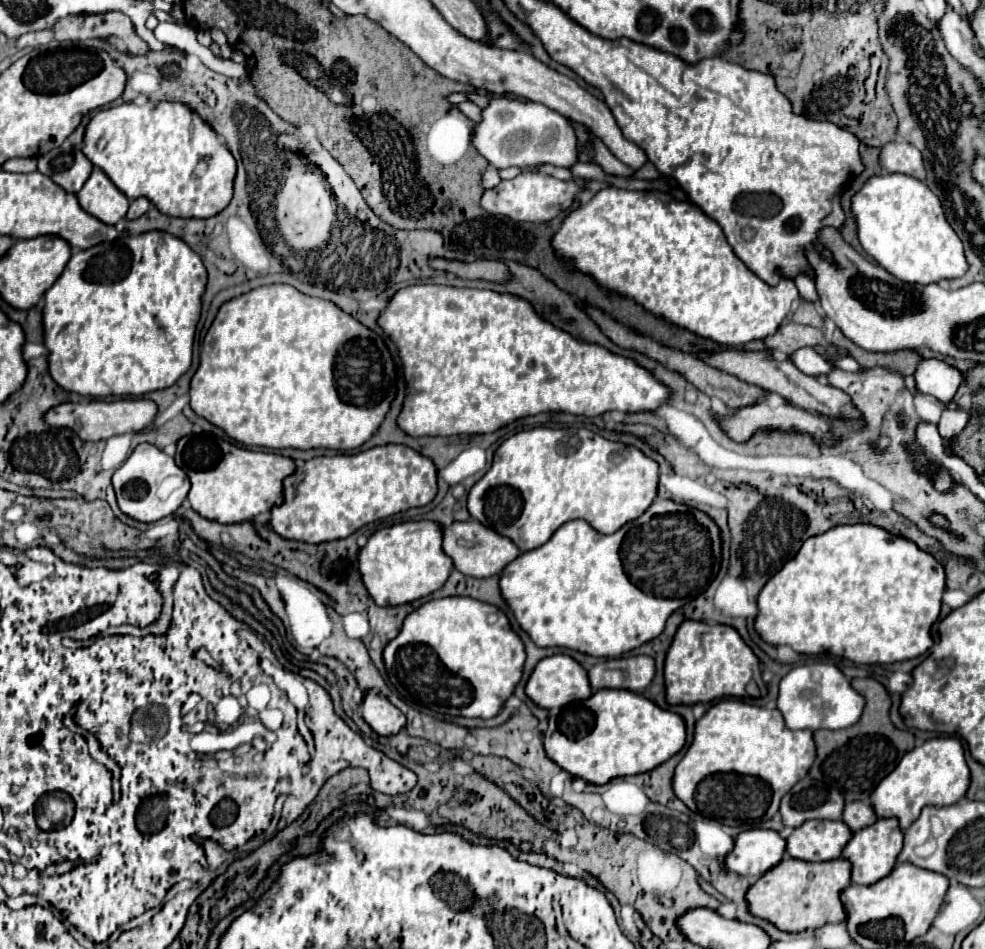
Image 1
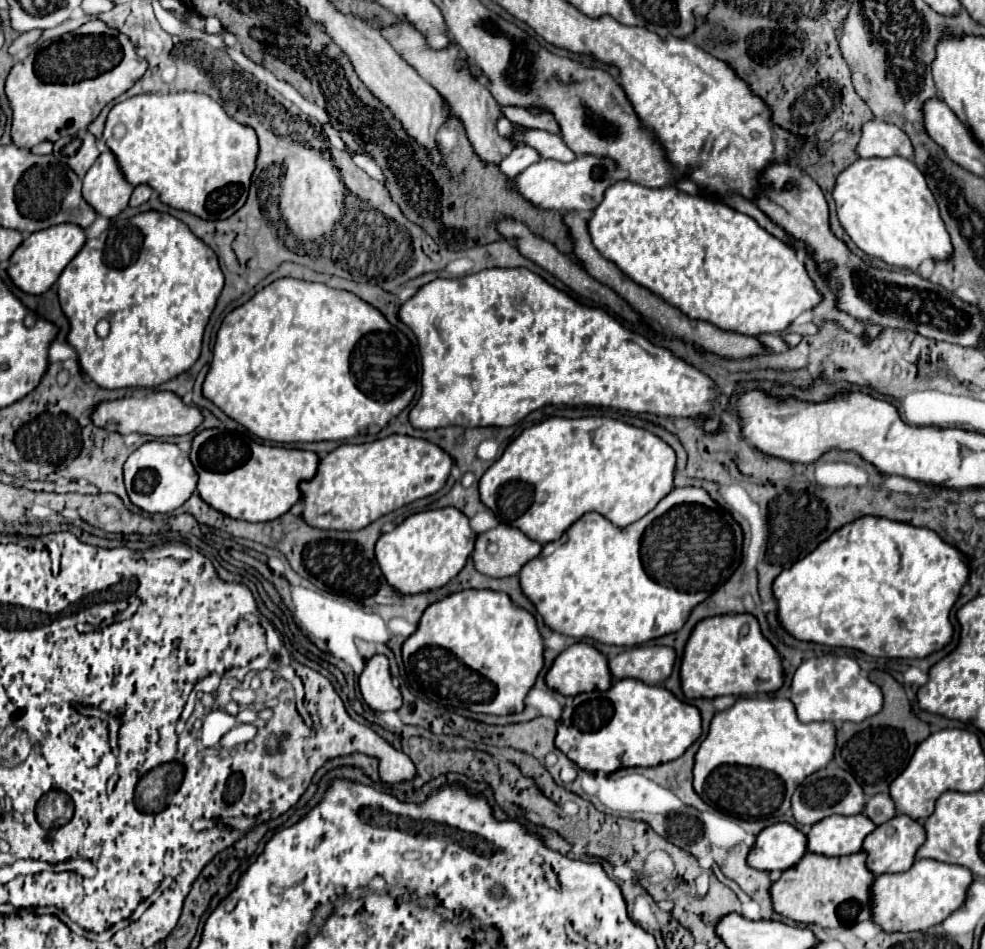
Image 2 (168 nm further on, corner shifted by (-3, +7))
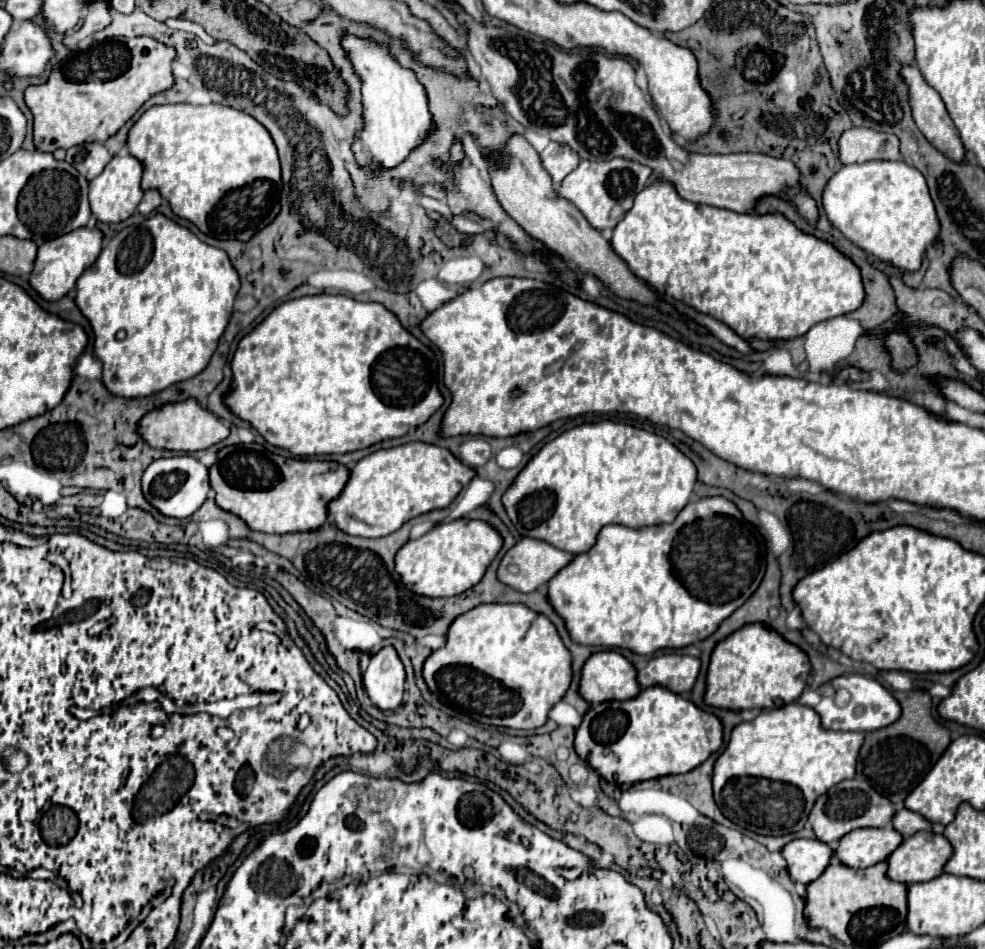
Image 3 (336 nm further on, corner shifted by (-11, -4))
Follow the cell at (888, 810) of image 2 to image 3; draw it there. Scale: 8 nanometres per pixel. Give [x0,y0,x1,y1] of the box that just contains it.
[891,808,931,838]

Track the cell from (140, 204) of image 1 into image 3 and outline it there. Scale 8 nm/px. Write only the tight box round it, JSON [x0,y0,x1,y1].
[137,190,161,216]

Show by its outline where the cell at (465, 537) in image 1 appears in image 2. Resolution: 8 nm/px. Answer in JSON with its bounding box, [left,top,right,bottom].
[475,525,543,577]

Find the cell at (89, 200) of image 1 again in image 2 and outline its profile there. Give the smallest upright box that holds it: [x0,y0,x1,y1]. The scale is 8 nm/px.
[83,151,133,217]

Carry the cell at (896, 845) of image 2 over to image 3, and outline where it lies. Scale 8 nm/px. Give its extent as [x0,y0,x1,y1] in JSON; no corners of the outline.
[887,830,953,884]

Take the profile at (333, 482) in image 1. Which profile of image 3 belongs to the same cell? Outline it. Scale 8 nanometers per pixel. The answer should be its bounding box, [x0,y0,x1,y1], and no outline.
[327,442,473,538]

